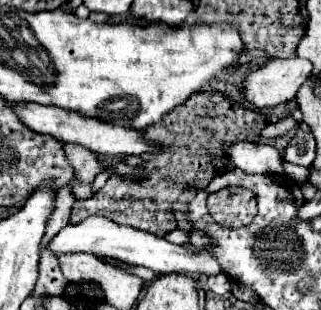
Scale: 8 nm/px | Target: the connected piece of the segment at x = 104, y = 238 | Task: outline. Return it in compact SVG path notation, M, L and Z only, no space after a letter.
M89 216L87 220L83 220L77 226L65 226L49 244L49 250L57 256L63 252L93 252L95 256L111 256L117 258L121 262L133 264L133 266L145 266L151 268L157 274L171 274L171 272L189 272L189 274L203 274L203 276L211 276L211 274L221 274L221 266L219 262L215 262L215 258L211 258L211 254L207 254L205 250L189 250L185 246L175 246L171 242L167 242L165 238L153 236L149 232L143 230L135 230L131 226L119 226L103 216Z

